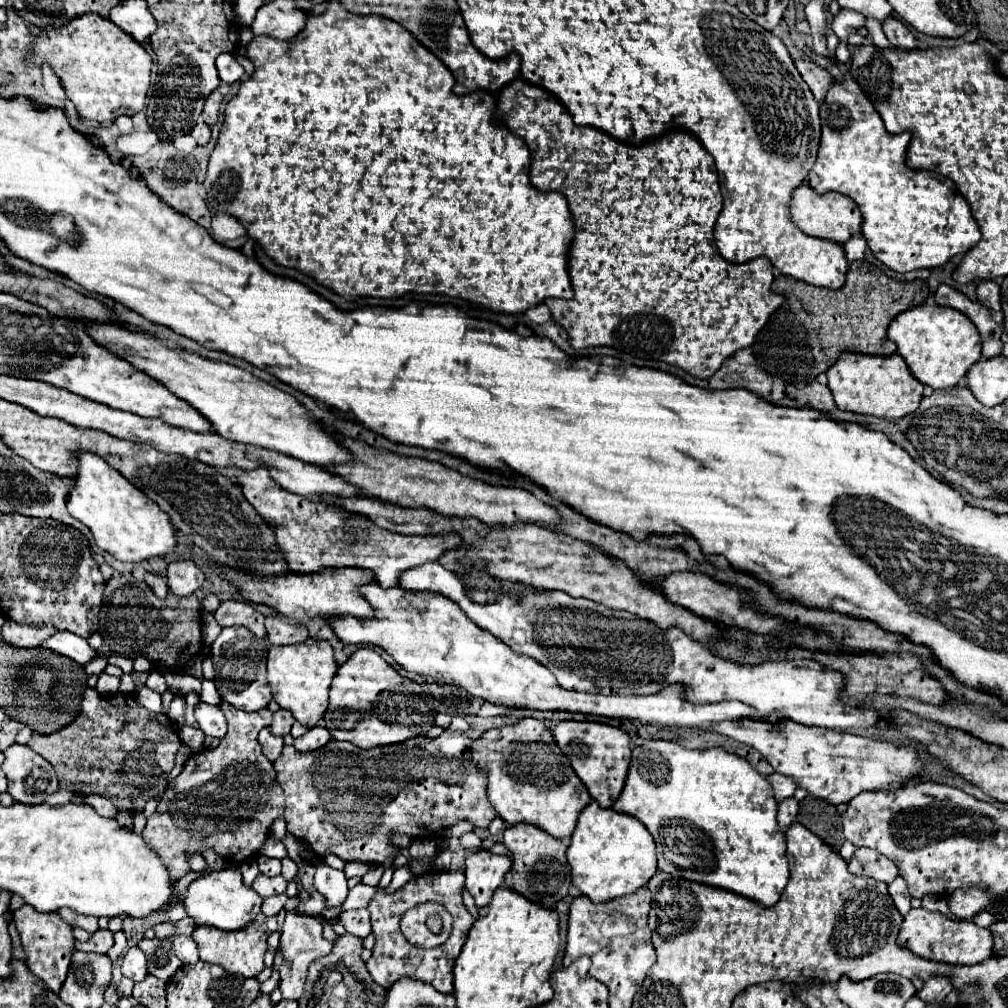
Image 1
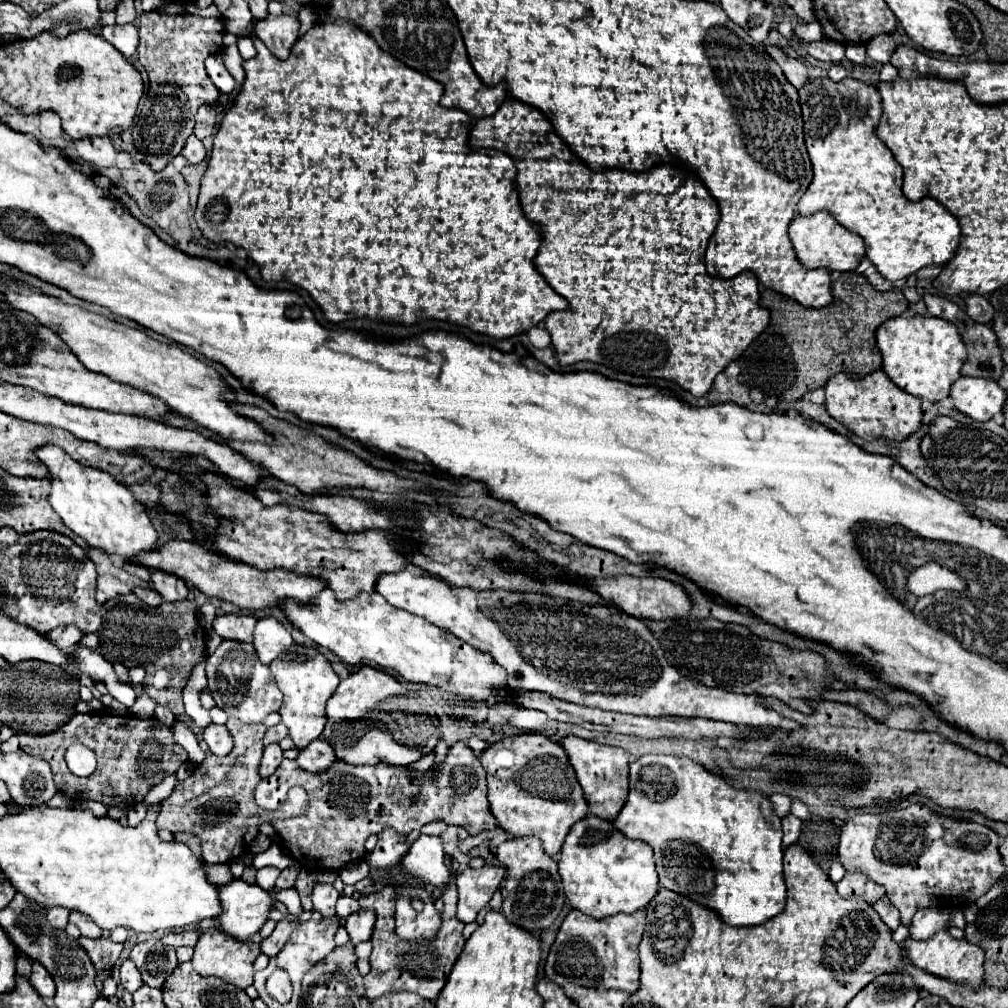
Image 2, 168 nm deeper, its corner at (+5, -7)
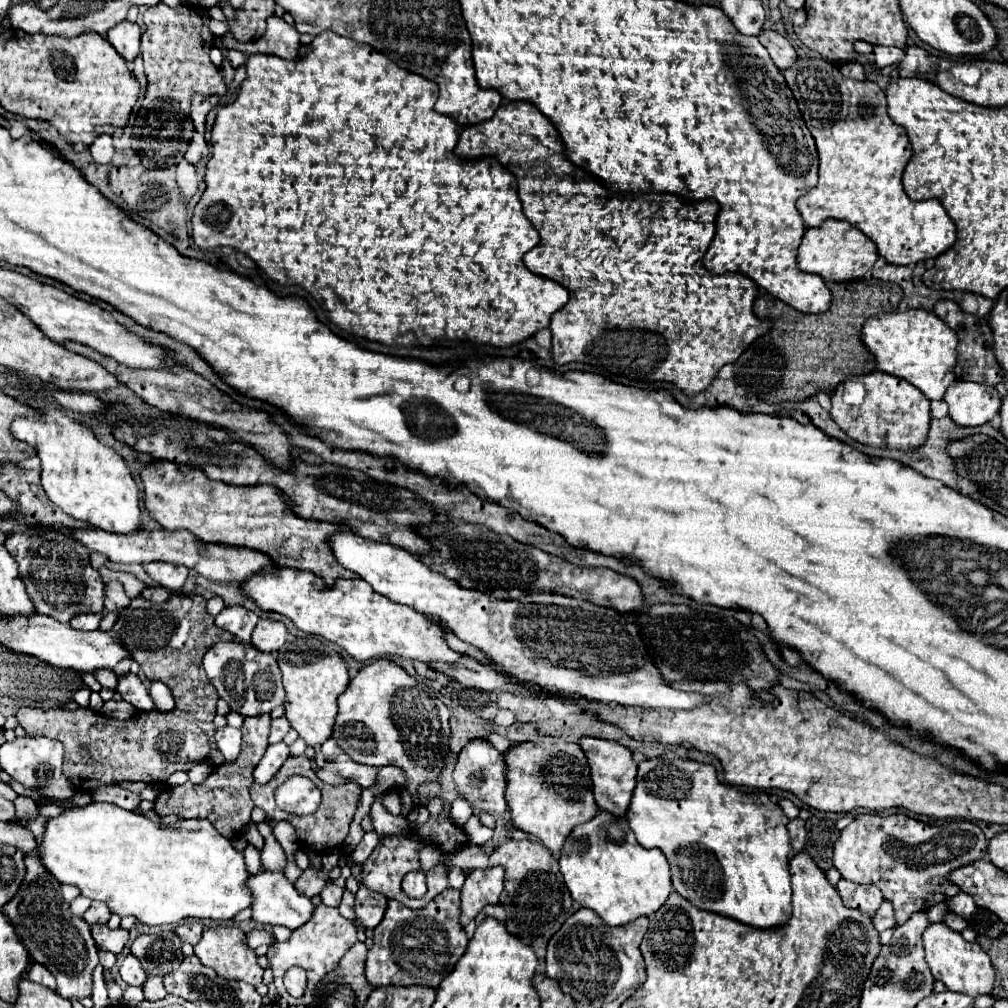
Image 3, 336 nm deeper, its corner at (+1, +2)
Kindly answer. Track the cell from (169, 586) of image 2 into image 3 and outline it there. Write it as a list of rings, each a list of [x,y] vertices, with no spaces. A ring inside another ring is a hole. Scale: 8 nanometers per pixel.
[[[148,562],[144,564],[144,570],[152,580],[156,580],[160,586],[176,592],[182,588],[182,584],[188,578],[188,568],[168,564],[168,562]]]

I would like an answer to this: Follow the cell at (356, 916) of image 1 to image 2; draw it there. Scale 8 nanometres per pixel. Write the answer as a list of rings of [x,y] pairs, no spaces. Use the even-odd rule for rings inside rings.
[[[360,909],[358,913],[352,913],[344,925],[348,935],[350,935],[350,943],[358,945],[362,941],[368,941],[372,937],[372,931],[374,931],[374,921],[376,921],[374,911]]]

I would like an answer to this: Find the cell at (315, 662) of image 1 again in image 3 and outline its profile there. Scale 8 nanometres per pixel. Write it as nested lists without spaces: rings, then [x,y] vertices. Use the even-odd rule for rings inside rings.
[[[296,638],[296,640],[288,640],[286,646],[278,652],[278,664],[286,688],[284,708],[288,722],[306,744],[318,746],[326,742],[332,736],[332,726],[336,718],[336,700],[350,684],[348,668],[340,652],[334,650],[330,654],[318,656],[310,648],[306,648],[300,638]]]

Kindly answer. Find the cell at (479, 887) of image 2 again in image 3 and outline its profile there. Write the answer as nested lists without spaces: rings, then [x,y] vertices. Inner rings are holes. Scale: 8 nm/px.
[[[486,868],[486,870],[472,870],[466,876],[466,884],[462,888],[462,916],[460,924],[468,924],[474,920],[486,904],[500,904],[502,894],[502,880],[504,868]]]

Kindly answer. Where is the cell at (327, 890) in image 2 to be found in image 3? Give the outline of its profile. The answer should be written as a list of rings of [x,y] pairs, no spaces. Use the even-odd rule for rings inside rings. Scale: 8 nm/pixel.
[[[328,882],[326,886],[324,886],[324,890],[322,890],[322,902],[326,904],[326,906],[338,906],[340,904],[340,900],[342,900],[342,888],[338,888],[336,884],[332,884],[332,882]]]

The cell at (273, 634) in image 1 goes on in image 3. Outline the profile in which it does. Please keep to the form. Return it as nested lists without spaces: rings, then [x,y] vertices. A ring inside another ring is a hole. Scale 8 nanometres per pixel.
[[[262,618],[252,632],[250,644],[254,648],[258,648],[260,652],[276,652],[284,646],[286,636],[288,636],[288,632],[286,632],[286,626],[282,622]]]

